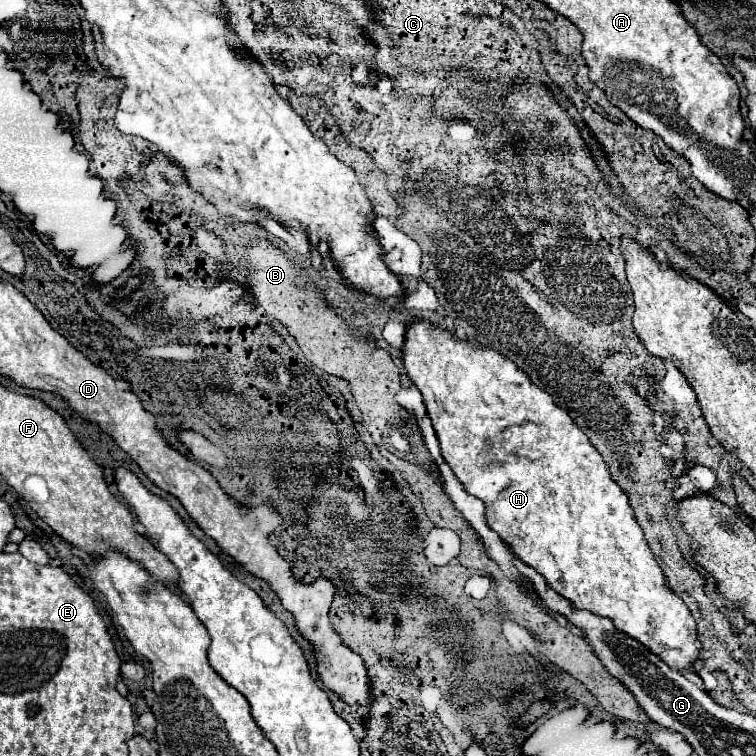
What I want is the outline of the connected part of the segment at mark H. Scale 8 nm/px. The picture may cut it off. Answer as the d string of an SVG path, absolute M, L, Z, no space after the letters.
M414 320L408 330L406 330L406 340L404 340L404 348L402 348L402 360L406 366L406 374L408 378L418 386L418 390L422 392L426 410L432 418L440 448L442 448L442 456L444 460L450 464L450 468L454 470L454 474L458 476L458 480L464 484L466 492L480 498L486 504L486 520L488 526L500 534L500 538L520 538L524 544L510 544L514 554L524 560L528 566L532 566L536 572L540 572L546 578L548 588L556 590L560 596L564 596L566 600L570 600L576 608L584 608L590 610L592 614L598 616L608 616L614 620L614 624L618 626L618 630L626 632L628 636L636 638L638 642L642 642L646 648L650 648L654 654L658 654L666 664L674 666L674 670L684 672L684 670L692 670L694 662L700 660L700 642L698 634L696 634L696 622L688 610L688 606L670 592L670 588L664 584L664 576L660 566L654 560L654 554L642 534L642 528L638 526L636 518L634 518L634 510L628 502L628 496L622 492L622 488L610 478L608 466L602 460L602 456L598 454L598 450L590 444L588 436L574 424L574 420L566 414L566 410L558 408L552 400L550 394L546 394L544 390L540 390L538 386L534 386L530 382L530 376L526 372L522 372L508 356L502 356L500 352L488 348L488 346L472 346L470 342L460 340L454 332L450 332L448 328L436 326L428 320Z

